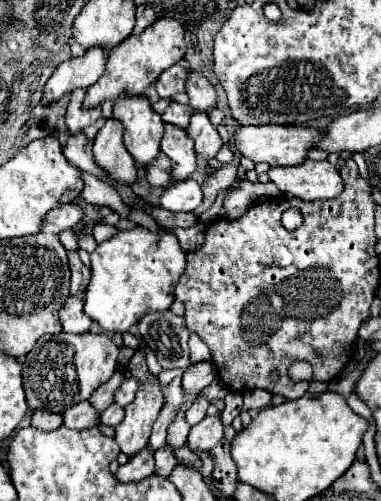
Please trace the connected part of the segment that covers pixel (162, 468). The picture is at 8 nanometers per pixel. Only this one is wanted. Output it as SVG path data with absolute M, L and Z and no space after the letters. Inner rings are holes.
M163 446L163 448L155 454L155 472L153 472L153 474L167 478L175 466L177 466L177 460L175 460L175 456L171 454L171 446Z

